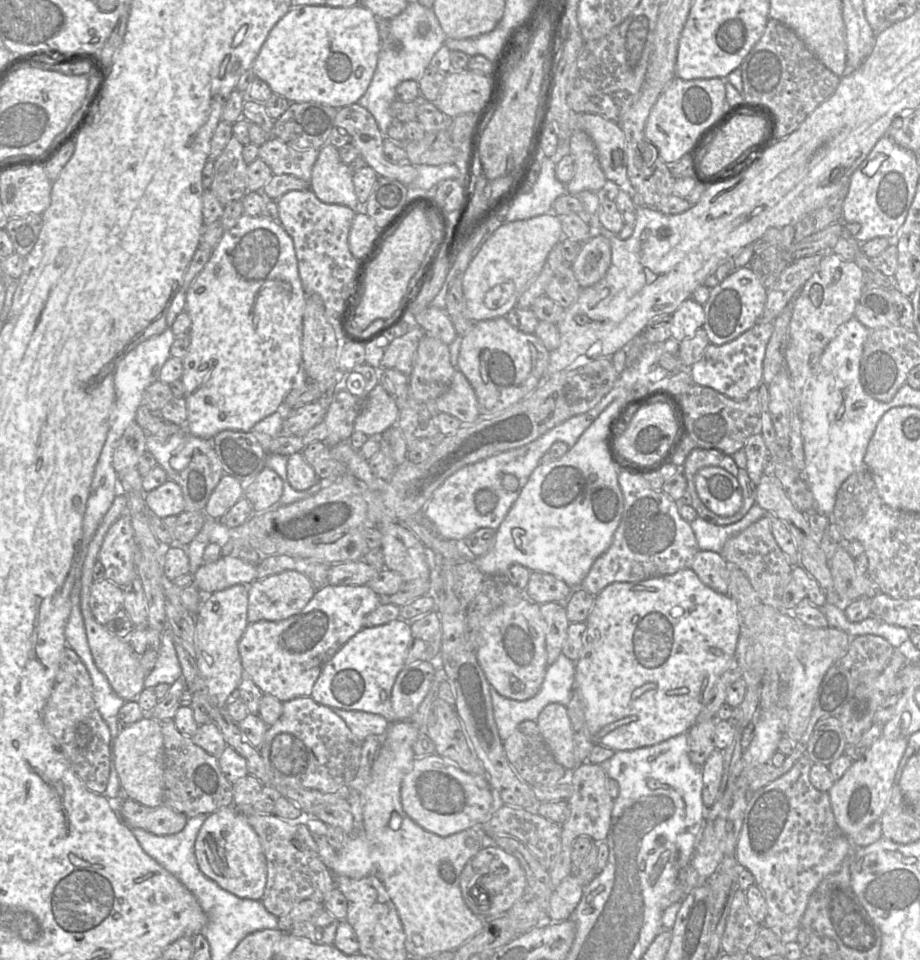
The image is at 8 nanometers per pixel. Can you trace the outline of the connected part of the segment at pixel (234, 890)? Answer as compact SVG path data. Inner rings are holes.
M234 806L222 807L207 815L197 835L194 850L201 872L221 888L240 898L262 898L266 886L267 864L261 840Z

